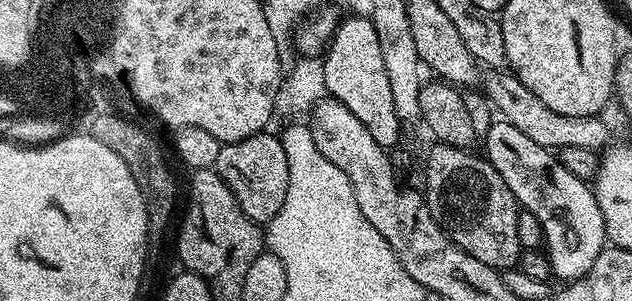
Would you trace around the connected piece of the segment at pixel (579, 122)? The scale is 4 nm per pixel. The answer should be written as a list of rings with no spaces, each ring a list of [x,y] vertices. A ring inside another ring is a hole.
[[[490,70],[485,73],[484,84],[486,89],[484,95],[491,105],[496,109],[501,119],[512,122],[516,130],[521,130],[536,146],[544,146],[551,150],[561,150],[564,147],[588,147],[595,150],[602,150],[611,143],[610,128],[602,121],[601,115],[596,116],[565,116],[556,114],[556,110],[544,106],[524,82],[509,70]]]

